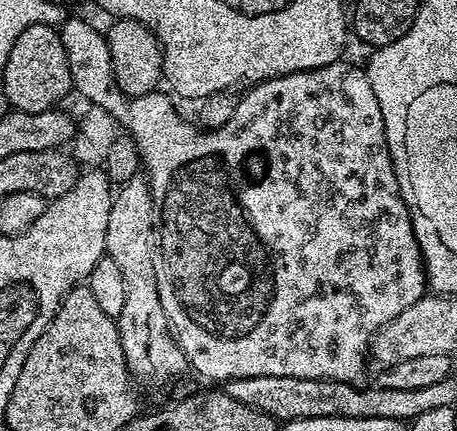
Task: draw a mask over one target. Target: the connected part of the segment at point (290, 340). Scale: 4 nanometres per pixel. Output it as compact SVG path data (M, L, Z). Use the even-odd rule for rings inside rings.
M72 17L66 18L60 24L59 30L61 40L63 41L63 49L67 53L67 65L71 69L72 90L74 92L78 91L86 99L84 101L86 104L99 106L111 113L111 117L114 118L118 128L133 139L141 156L141 167L147 176L154 203L161 203L161 227L155 232L155 250L157 252L157 256L155 257L155 273L159 281L159 301L163 301L163 309L169 318L169 326L173 329L173 336L177 339L177 344L183 349L186 364L192 370L194 367L203 378L218 379L218 381L238 379L239 377L311 377L312 379L330 379L331 381L360 384L364 380L361 378L365 375L365 355L367 359L371 351L373 336L395 317L399 317L399 313L403 313L403 309L411 309L411 305L415 305L415 301L419 301L427 293L425 263L421 259L419 241L415 237L415 229L409 216L409 207L405 204L403 184L399 178L398 168L395 166L395 160L389 156L389 142L385 136L383 113L379 109L379 101L375 101L375 89L371 89L371 81L368 74L362 68L360 71L359 68L345 63L346 61L338 61L331 65L323 65L319 69L296 71L290 75L280 75L274 79L264 79L261 83L252 84L248 88L249 92L245 96L242 94L238 98L237 108L234 109L233 116L221 128L204 130L198 129L192 122L189 124L187 120L181 119L180 113L173 108L172 101L174 102L174 100L168 94L165 96L163 93L164 90L149 91L145 95L125 95L119 89L119 85L115 85L115 77L111 69L111 53L109 52L108 38L102 32L100 35L87 20L72 19Z

